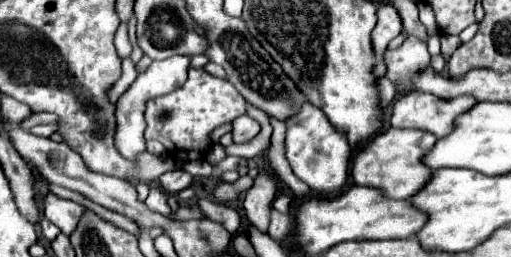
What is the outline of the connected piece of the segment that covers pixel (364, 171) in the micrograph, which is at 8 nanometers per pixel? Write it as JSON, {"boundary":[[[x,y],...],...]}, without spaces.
{"boundary":[[[386,128],[380,134],[366,140],[352,154],[350,176],[356,186],[376,188],[384,194],[384,198],[406,200],[412,194],[416,194],[432,174],[432,170],[426,170],[426,166],[420,164],[420,158],[428,152],[428,148],[432,148],[432,142],[436,142],[436,136],[426,130]]]}

